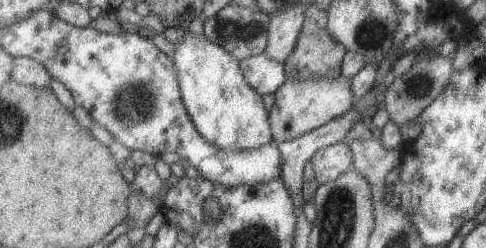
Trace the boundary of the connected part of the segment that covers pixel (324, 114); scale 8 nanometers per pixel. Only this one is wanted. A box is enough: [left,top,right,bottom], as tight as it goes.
[268,74,355,143]

